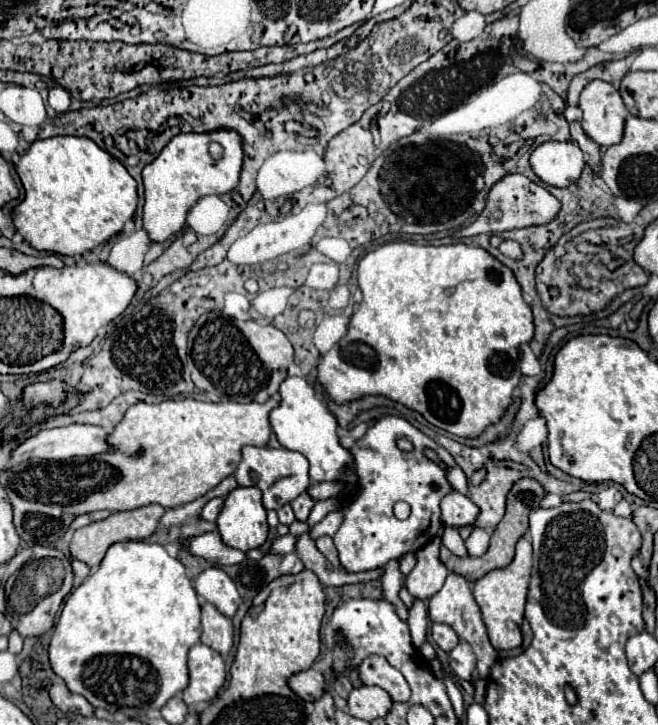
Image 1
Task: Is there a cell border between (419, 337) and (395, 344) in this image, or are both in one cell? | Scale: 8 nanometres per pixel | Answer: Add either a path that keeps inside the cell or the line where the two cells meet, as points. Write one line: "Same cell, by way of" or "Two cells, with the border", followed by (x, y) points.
Same cell, by way of (403, 336)

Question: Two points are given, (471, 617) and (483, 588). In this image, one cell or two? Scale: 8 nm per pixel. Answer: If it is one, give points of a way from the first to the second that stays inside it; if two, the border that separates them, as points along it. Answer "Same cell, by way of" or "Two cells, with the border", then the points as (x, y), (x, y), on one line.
Two cells, with the border (472, 585), (474, 599), (482, 612), (490, 643), (498, 652)

